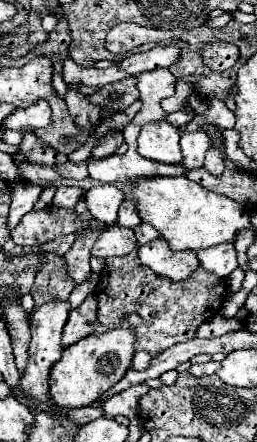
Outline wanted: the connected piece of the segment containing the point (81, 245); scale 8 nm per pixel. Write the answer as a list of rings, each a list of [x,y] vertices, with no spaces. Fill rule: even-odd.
[[[81,199],[75,205],[73,211],[75,211],[75,215],[79,219],[87,219],[87,233],[85,235],[79,235],[75,239],[73,247],[65,253],[65,259],[67,259],[67,267],[69,267],[69,273],[75,279],[75,283],[83,283],[89,277],[89,273],[91,273],[91,267],[89,267],[91,247],[97,241],[97,237],[99,237],[99,233],[103,231],[105,225],[101,221],[93,219],[93,215],[85,207],[85,199]]]

